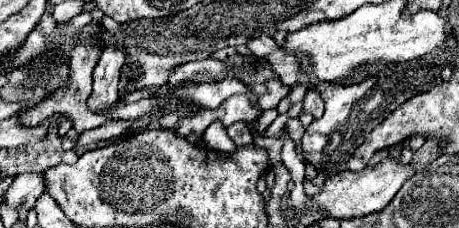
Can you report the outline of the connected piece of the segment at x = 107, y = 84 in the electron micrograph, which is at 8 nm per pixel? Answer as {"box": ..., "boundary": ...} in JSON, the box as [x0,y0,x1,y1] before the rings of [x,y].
{"box":[88,43,126,111],"boundary":[[[110,43],[94,67],[94,91],[88,99],[88,109],[98,111],[118,99],[120,91],[120,69],[124,67],[126,55],[116,43]]]}

